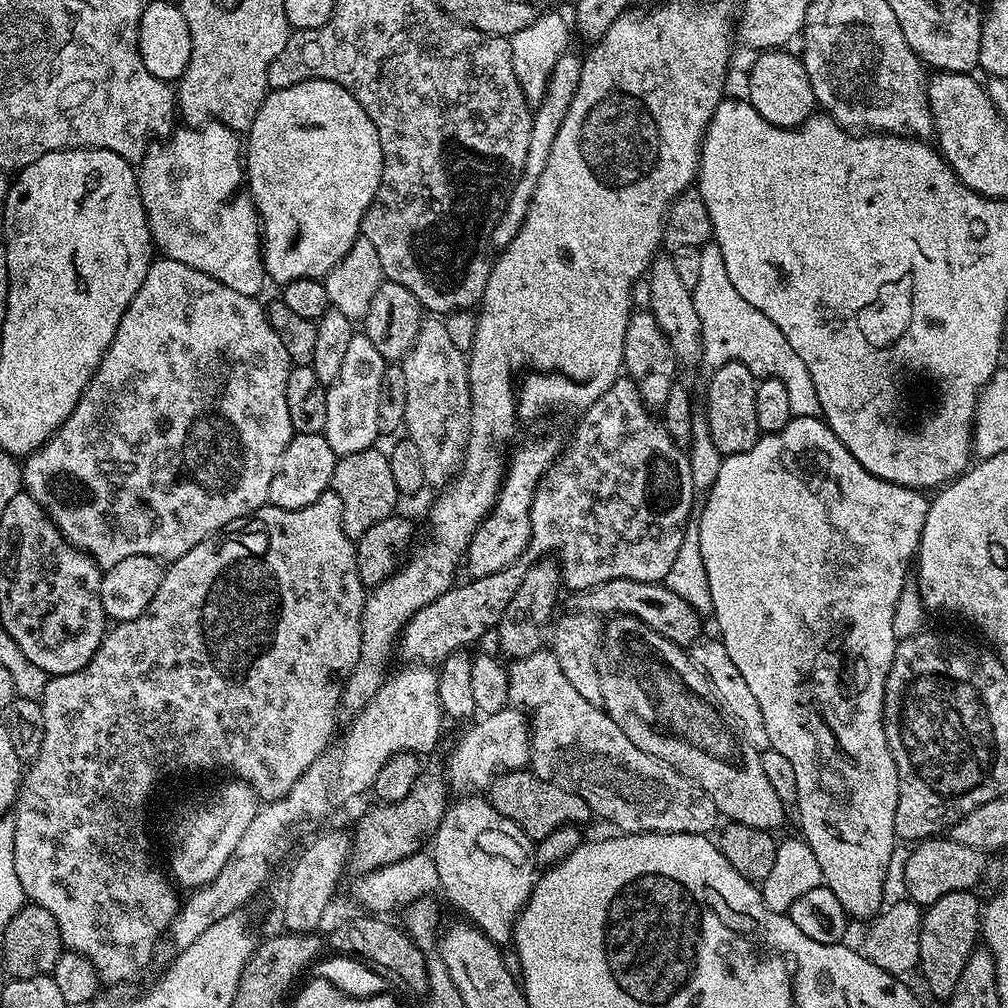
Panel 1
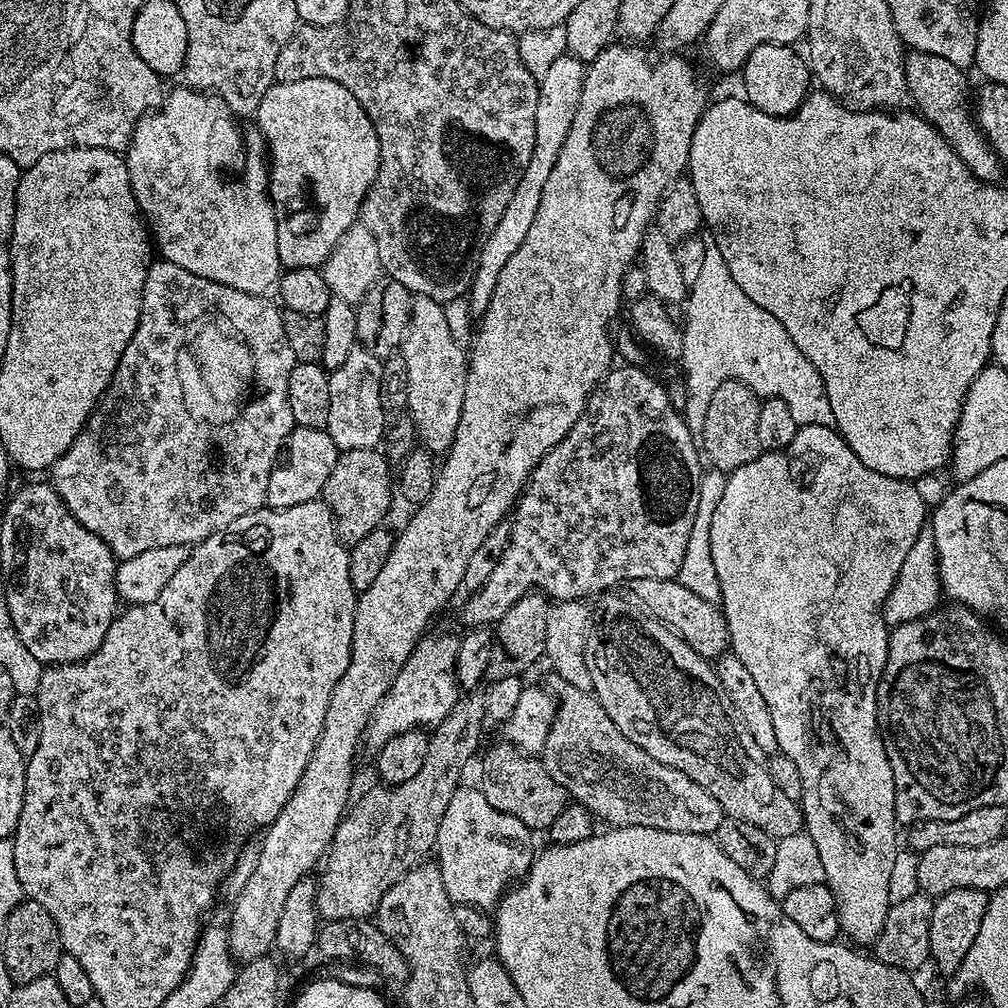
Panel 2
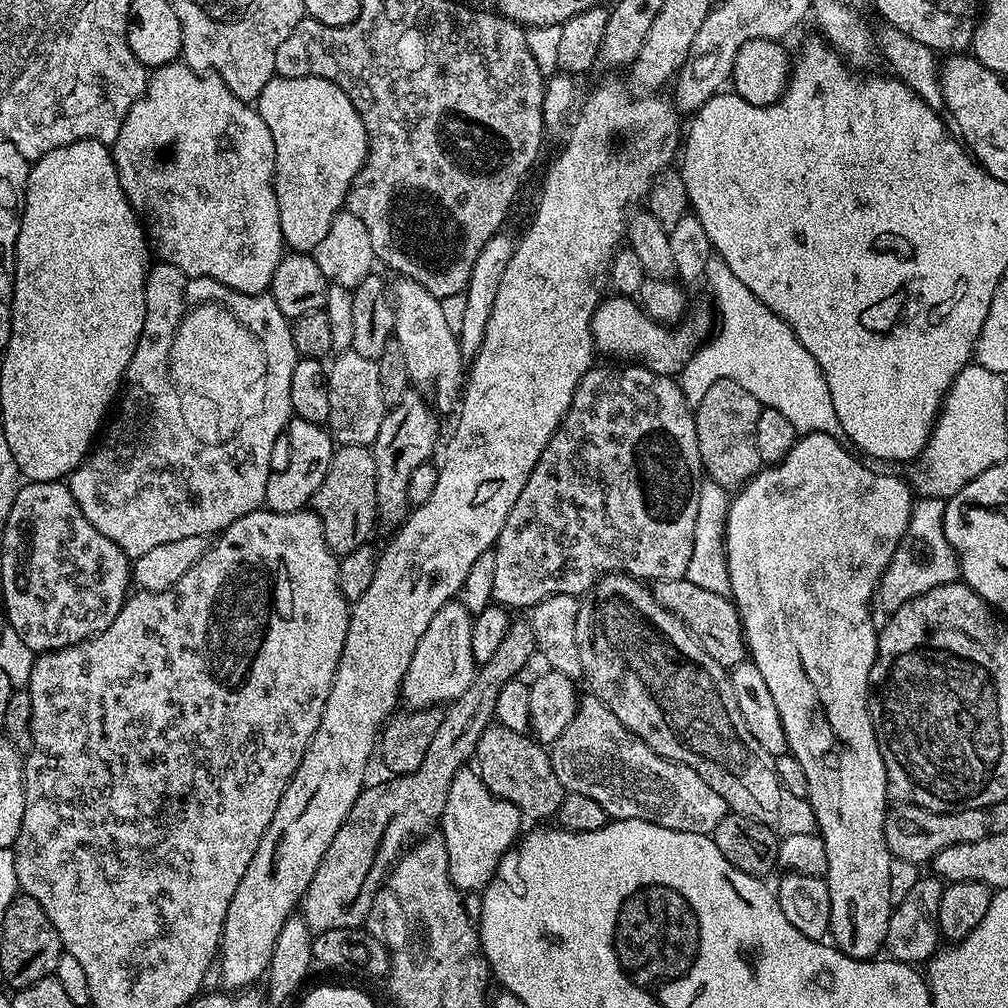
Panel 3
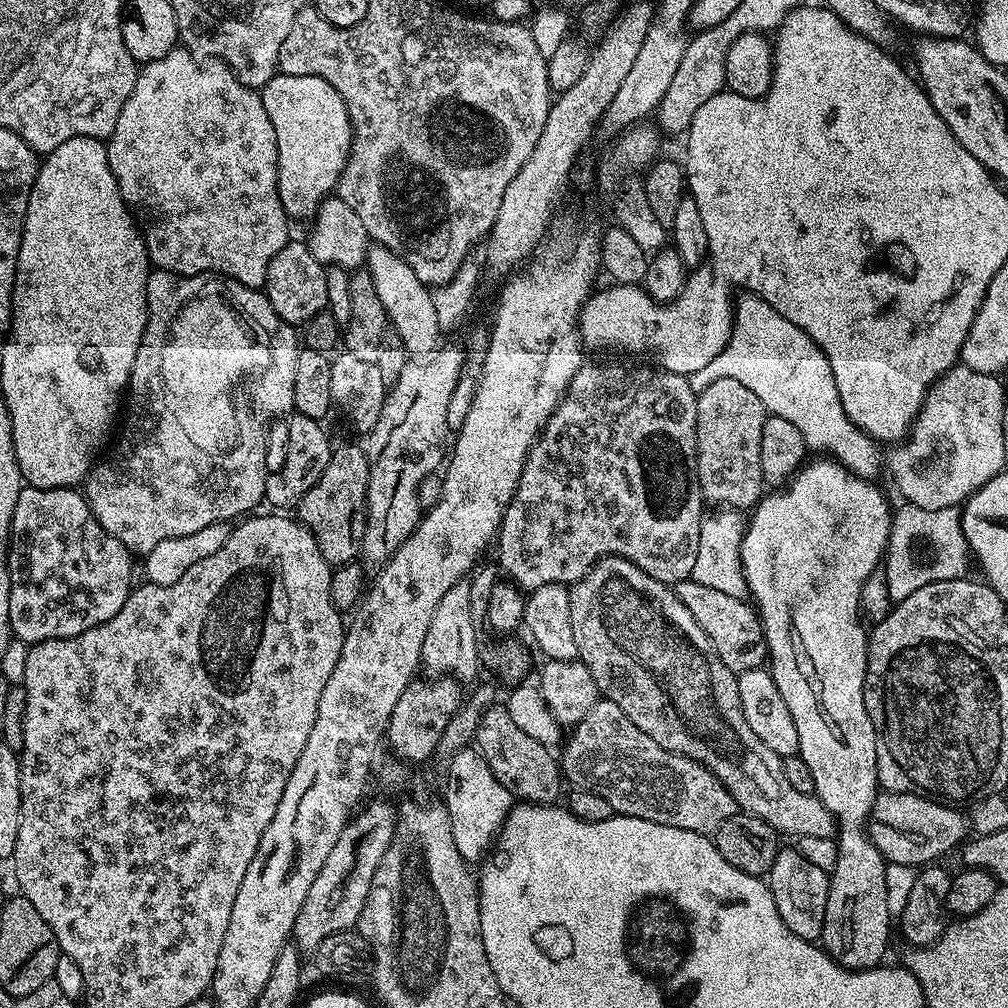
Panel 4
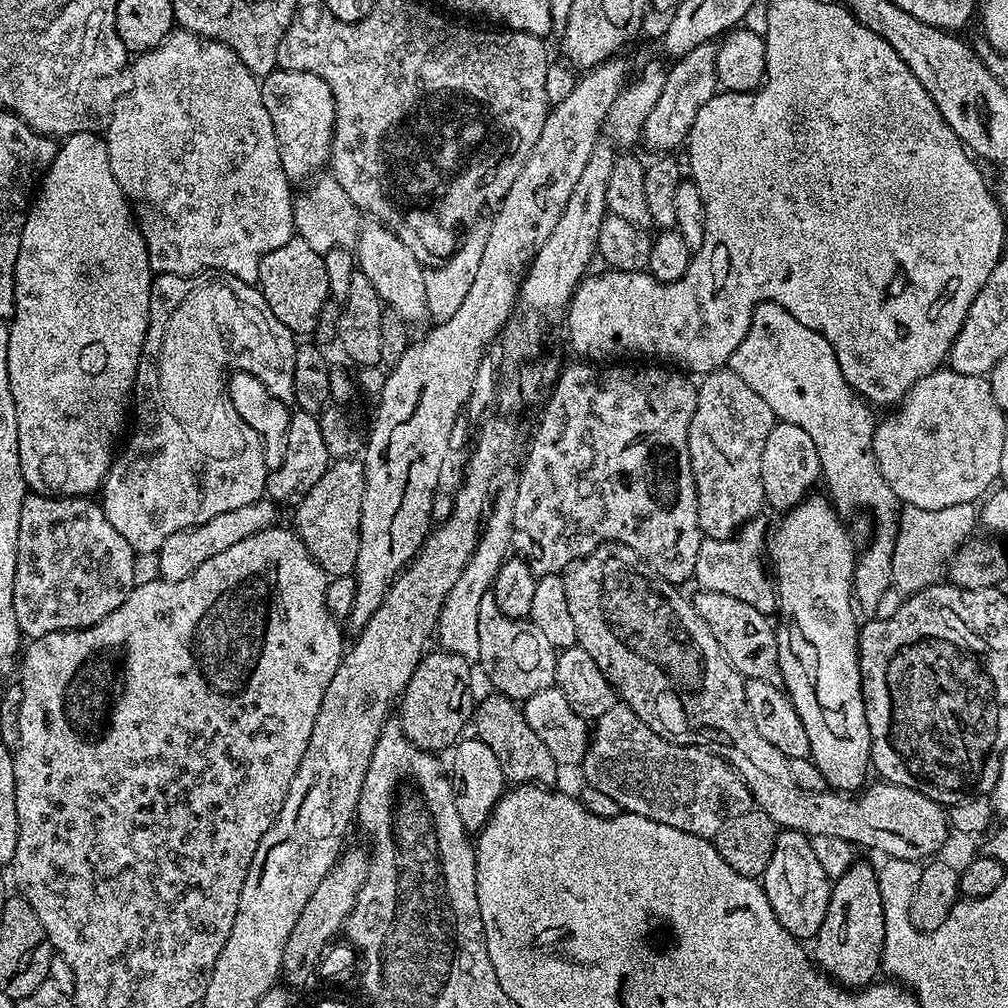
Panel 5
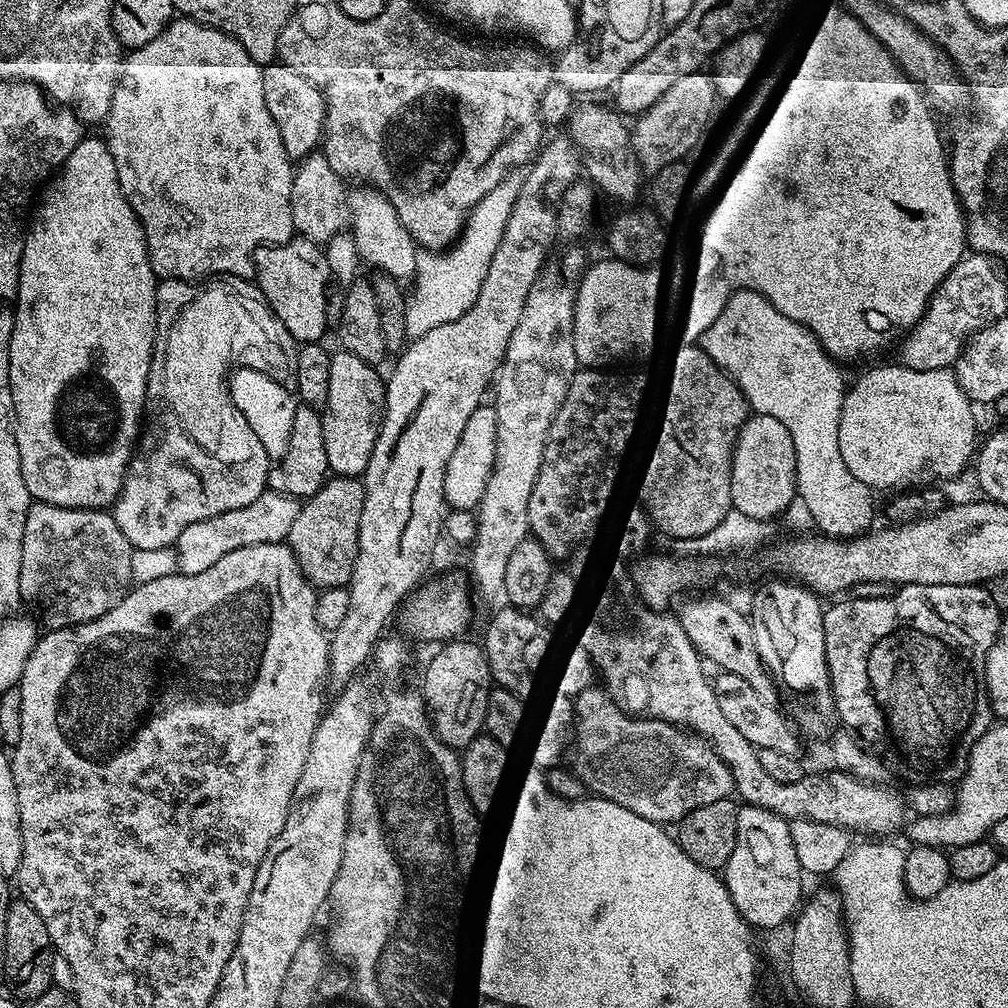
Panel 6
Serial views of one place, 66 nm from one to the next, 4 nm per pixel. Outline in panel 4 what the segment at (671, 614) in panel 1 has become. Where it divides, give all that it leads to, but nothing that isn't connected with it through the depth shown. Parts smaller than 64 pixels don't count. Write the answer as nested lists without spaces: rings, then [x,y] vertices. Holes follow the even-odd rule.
[[[691,578],[680,581],[675,585],[674,591],[682,606],[686,606],[690,614],[694,614],[694,622],[702,626],[706,638],[712,643],[712,649],[731,672],[739,674],[765,667],[768,643],[764,637],[764,627],[760,621],[760,613],[747,599],[732,597],[714,590],[713,587],[702,586],[701,582]]]

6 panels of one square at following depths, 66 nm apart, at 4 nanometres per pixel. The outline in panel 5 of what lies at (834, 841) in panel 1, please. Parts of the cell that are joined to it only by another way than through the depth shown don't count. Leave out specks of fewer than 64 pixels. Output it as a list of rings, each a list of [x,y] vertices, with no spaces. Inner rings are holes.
[[[809,495],[796,505],[783,513],[780,520],[780,528],[773,527],[767,538],[766,556],[769,561],[776,563],[776,574],[774,572],[774,585],[778,593],[778,617],[780,624],[776,628],[776,645],[778,646],[778,658],[780,659],[780,680],[786,689],[788,698],[797,711],[798,718],[806,728],[806,735],[810,742],[810,759],[822,770],[822,778],[829,789],[839,790],[845,794],[855,793],[865,787],[868,774],[870,775],[870,765],[872,764],[871,738],[874,735],[873,729],[868,729],[868,716],[864,713],[864,692],[860,689],[860,656],[862,657],[862,645],[858,635],[857,613],[854,611],[854,600],[852,594],[852,579],[856,569],[858,559],[858,547],[852,541],[852,536],[848,533],[848,528],[843,524],[841,513],[832,507],[831,500],[823,495]],[[856,864],[843,872],[844,869],[835,877],[822,926],[814,938],[814,960],[820,971],[828,973],[837,984],[855,990],[877,979],[880,954],[886,942],[886,913],[878,890],[875,867]]]

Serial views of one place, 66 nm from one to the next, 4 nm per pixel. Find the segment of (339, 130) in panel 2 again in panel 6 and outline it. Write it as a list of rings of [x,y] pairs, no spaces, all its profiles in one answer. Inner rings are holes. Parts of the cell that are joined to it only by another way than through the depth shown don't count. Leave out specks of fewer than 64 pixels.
[[[273,62],[263,65],[262,95],[266,97],[266,107],[270,109],[270,118],[274,118],[274,126],[278,126],[278,134],[282,134],[282,146],[286,146],[286,154],[293,162],[299,162],[305,156],[317,151],[324,134],[324,96],[310,82],[310,78],[302,78],[298,70],[290,70],[290,66]]]

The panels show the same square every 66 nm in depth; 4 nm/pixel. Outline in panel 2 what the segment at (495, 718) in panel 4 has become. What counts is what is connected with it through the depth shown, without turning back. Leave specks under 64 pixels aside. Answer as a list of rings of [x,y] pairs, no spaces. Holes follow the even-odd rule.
[[[511,742],[496,744],[484,756],[484,777],[478,781],[486,802],[494,806],[494,810],[502,810],[502,814],[510,814],[518,818],[533,830],[548,830],[558,814],[570,803],[568,791],[544,769],[543,763],[531,755],[525,755]]]

